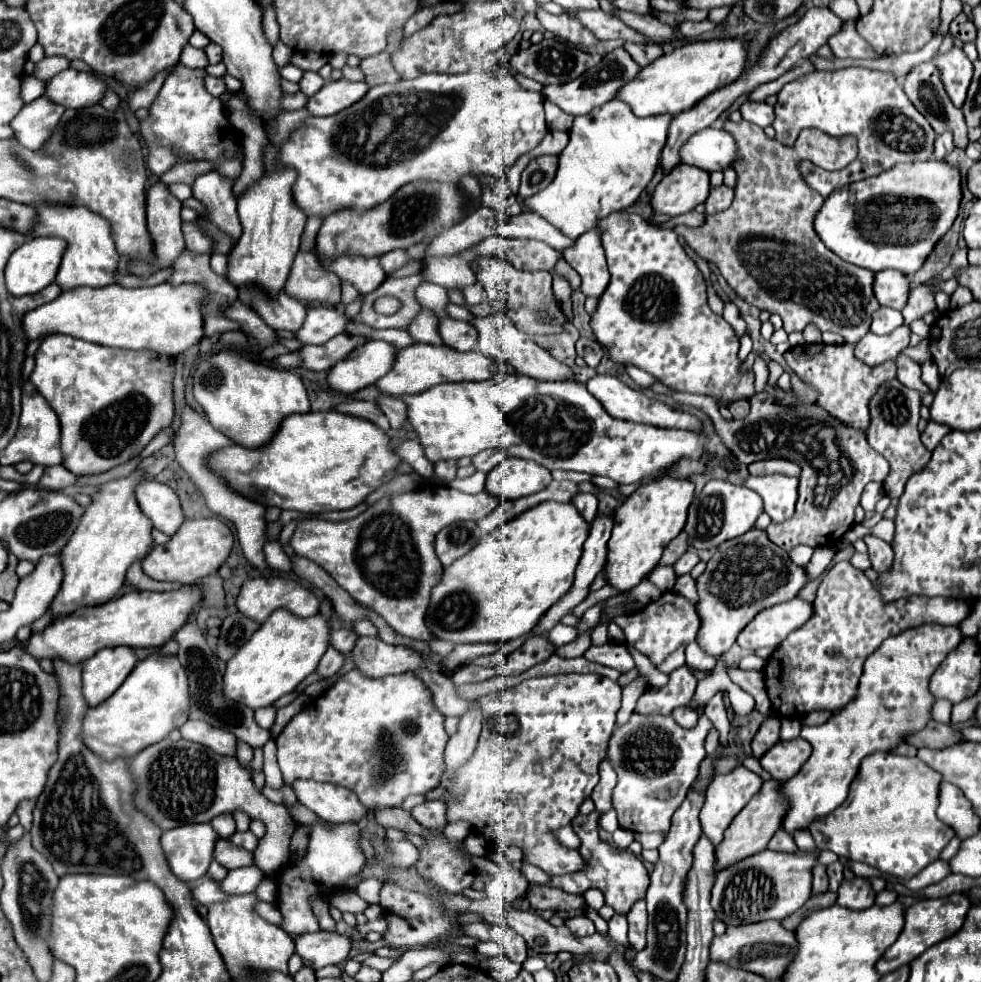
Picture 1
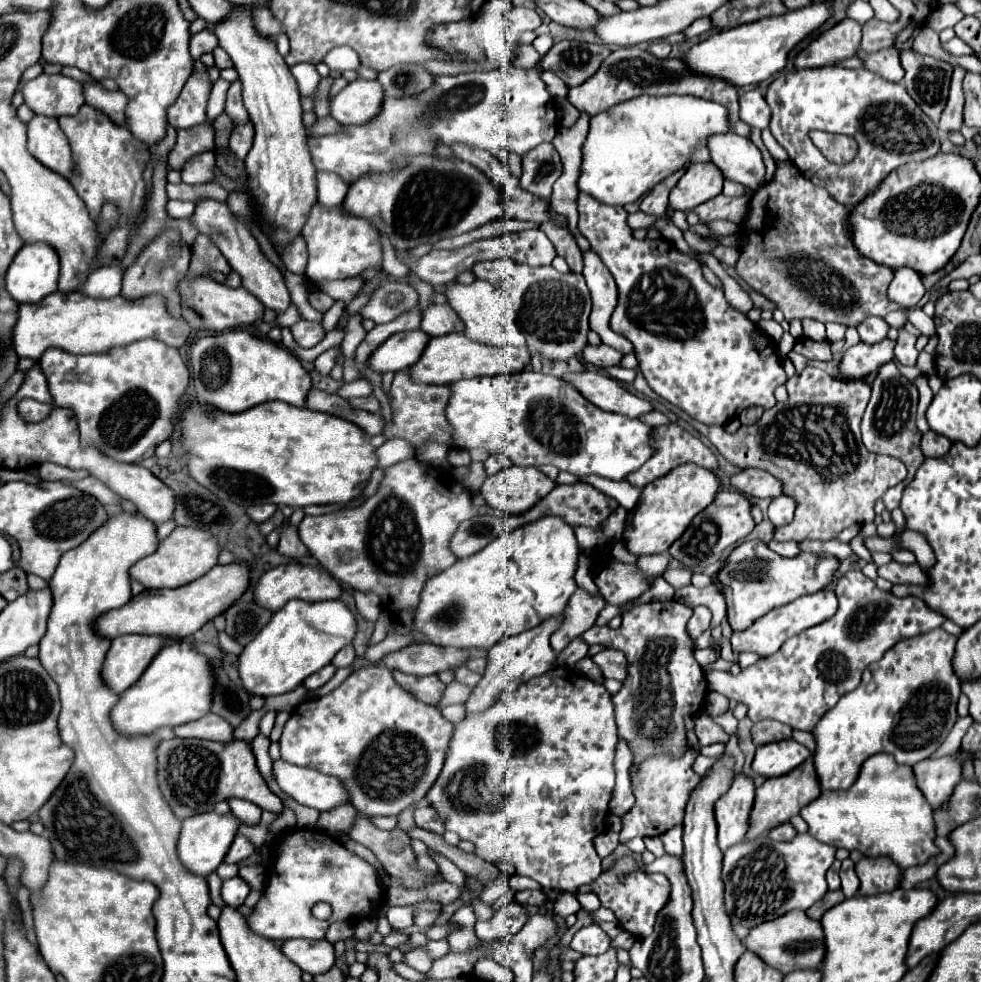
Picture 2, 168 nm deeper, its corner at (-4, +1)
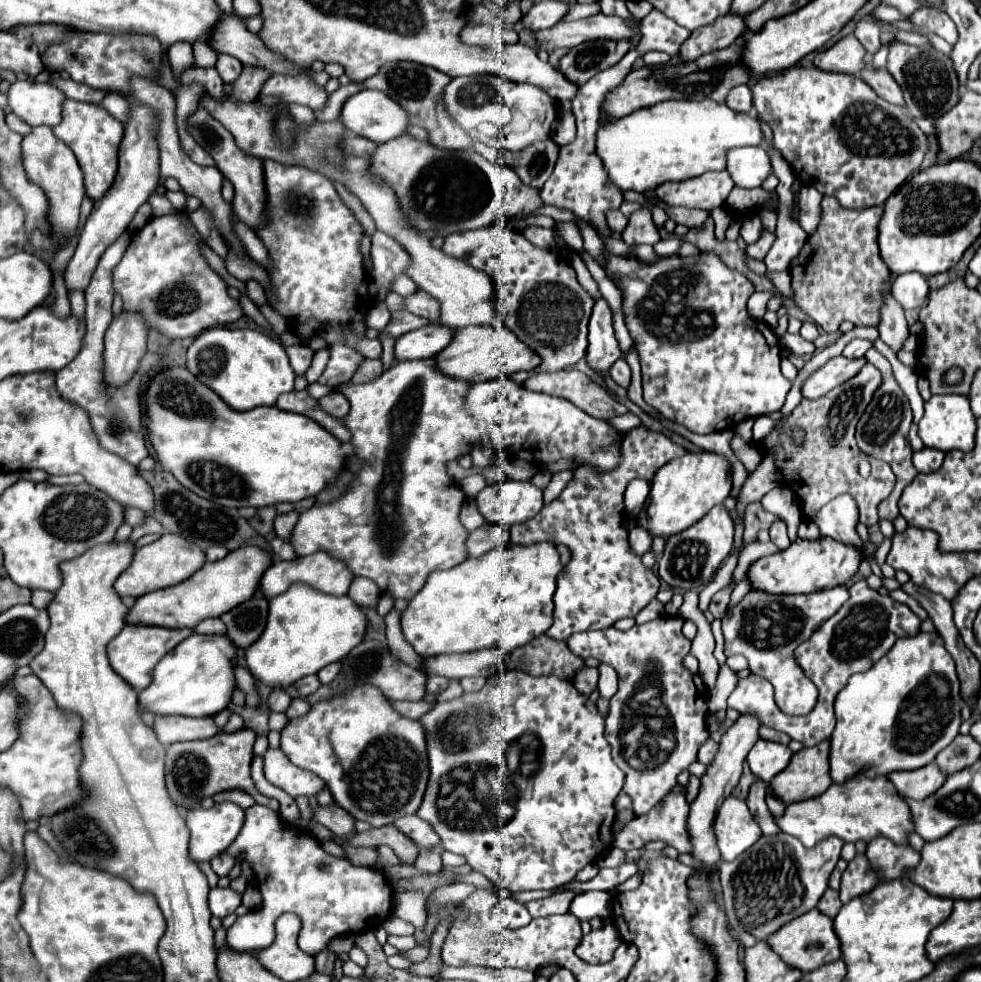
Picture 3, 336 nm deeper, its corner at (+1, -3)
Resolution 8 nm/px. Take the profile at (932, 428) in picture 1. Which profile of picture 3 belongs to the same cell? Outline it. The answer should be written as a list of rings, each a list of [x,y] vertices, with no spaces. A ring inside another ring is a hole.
[[[927,446],[913,452],[913,464],[915,464],[917,472],[939,470],[943,464],[943,458],[945,458],[945,452],[935,450],[935,448],[927,448]]]

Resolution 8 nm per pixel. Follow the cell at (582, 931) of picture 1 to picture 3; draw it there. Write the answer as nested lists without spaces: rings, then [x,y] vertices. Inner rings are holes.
[[[605,926],[601,930],[591,930],[585,934],[575,948],[575,954],[587,964],[603,964],[613,958],[613,952],[621,944],[619,932],[615,926]]]

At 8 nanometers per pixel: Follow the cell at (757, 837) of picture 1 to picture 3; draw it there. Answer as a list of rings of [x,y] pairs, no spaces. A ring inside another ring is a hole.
[[[829,740],[815,748],[795,752],[789,766],[769,782],[767,790],[785,804],[819,796],[831,786],[831,778],[827,776],[827,750]]]

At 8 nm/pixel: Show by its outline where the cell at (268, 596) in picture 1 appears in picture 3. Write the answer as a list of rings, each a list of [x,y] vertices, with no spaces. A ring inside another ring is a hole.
[[[311,554],[311,556],[305,556],[305,558],[295,558],[291,562],[283,562],[283,560],[277,560],[273,562],[263,578],[261,578],[261,590],[265,594],[267,600],[283,594],[285,590],[289,590],[291,584],[307,584],[319,592],[325,592],[325,594],[339,594],[339,596],[345,596],[347,590],[349,590],[349,584],[351,584],[353,576],[349,574],[349,570],[343,566],[343,562],[331,558],[329,554]]]

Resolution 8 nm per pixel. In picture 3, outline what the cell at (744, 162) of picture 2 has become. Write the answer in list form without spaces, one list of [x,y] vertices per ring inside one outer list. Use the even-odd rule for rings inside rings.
[[[733,148],[727,152],[727,172],[737,184],[763,184],[771,174],[771,162],[763,148]]]

